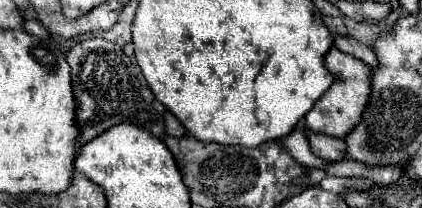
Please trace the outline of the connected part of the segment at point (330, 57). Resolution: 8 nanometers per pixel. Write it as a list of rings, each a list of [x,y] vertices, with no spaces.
[[[331,47],[327,51],[327,55],[323,57],[323,63],[325,63],[325,69],[329,73],[333,73],[335,81],[327,89],[327,93],[315,103],[315,107],[305,115],[305,125],[307,125],[307,129],[311,129],[315,133],[325,133],[325,135],[343,139],[359,123],[359,117],[363,115],[363,109],[367,105],[369,87],[371,87],[371,83],[369,83],[371,67],[365,65],[361,59],[355,59],[355,57],[339,51],[337,47]]]

